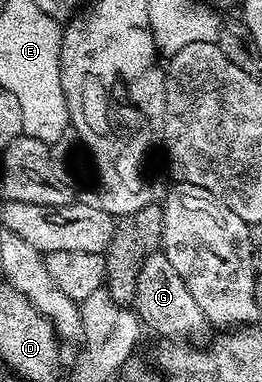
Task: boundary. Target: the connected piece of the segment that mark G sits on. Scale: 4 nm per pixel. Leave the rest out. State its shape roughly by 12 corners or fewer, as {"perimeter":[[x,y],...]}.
{"perimeter":[[163,251],[139,267],[146,330],[196,342],[211,329]]}

